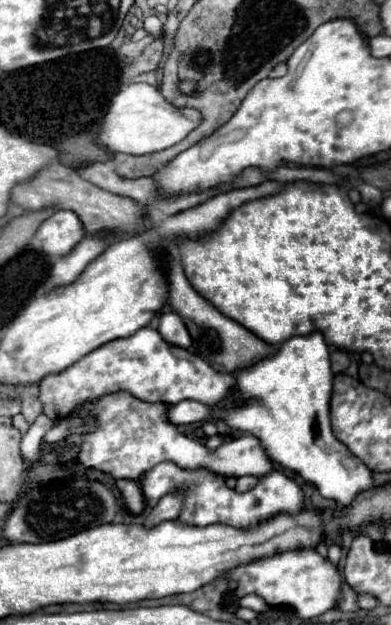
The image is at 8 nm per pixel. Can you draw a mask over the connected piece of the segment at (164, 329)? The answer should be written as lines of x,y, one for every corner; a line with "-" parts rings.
175,312
169,314
161,314
159,318
159,332
161,336
181,348
189,348
191,346
191,336
187,332
187,326
183,324
183,320
179,320
179,316
175,316

